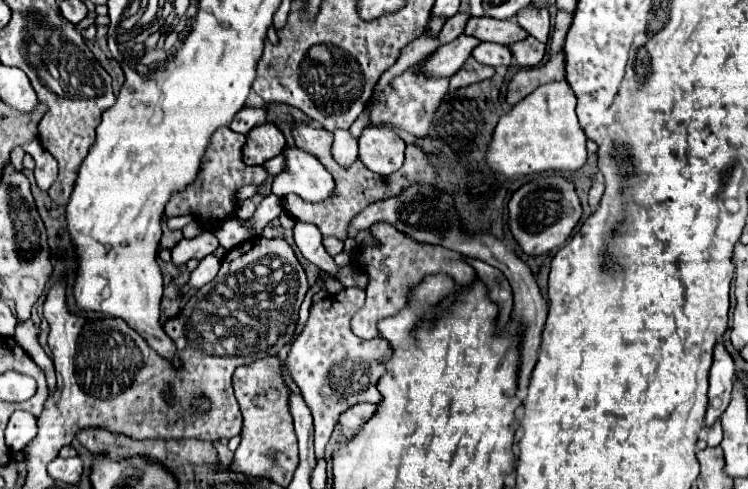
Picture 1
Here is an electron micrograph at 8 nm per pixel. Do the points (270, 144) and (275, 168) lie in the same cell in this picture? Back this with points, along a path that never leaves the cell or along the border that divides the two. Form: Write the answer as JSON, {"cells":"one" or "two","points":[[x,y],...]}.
{"cells":"two","points":[[264,165],[264,162],[267,162],[268,160],[270,160],[270,158],[274,158],[274,156],[279,156],[280,154],[284,153]]}

